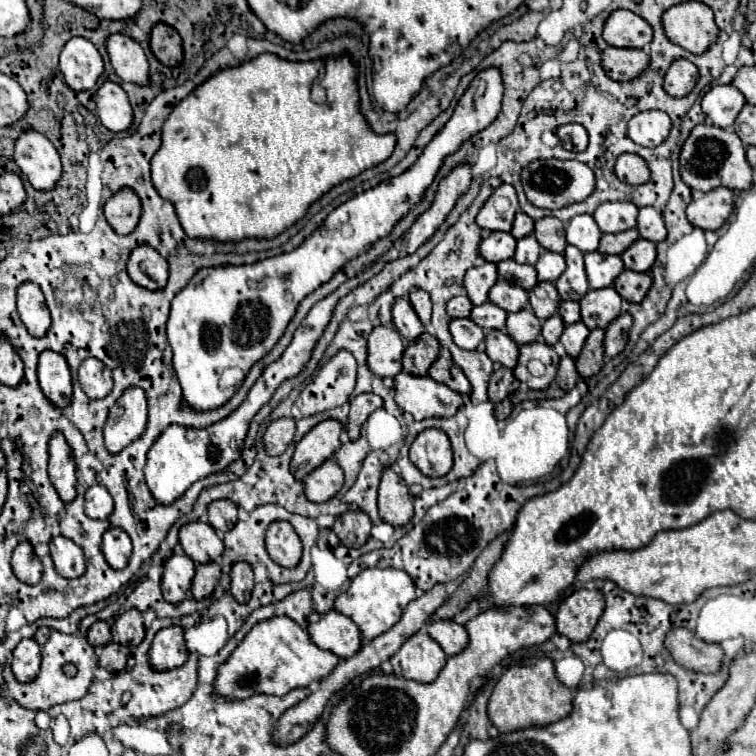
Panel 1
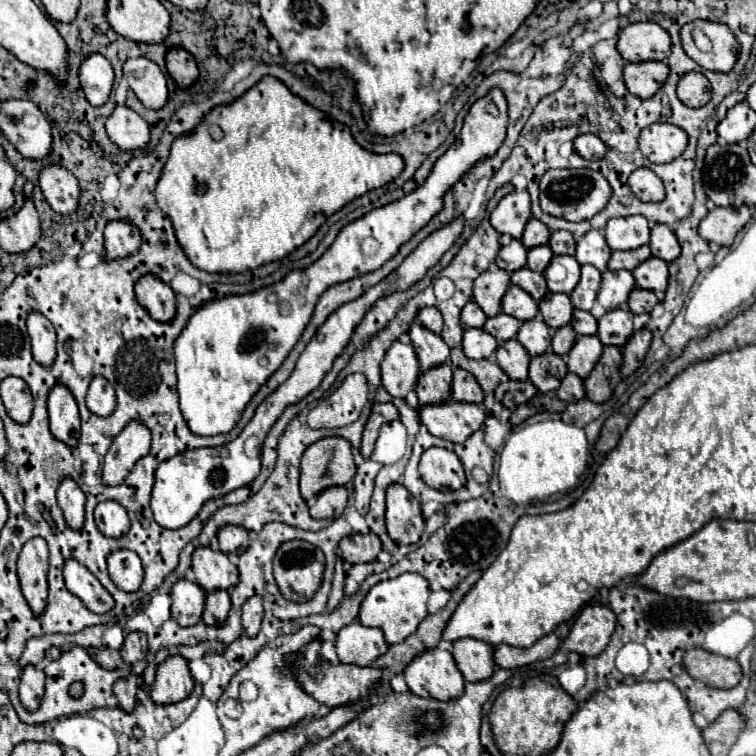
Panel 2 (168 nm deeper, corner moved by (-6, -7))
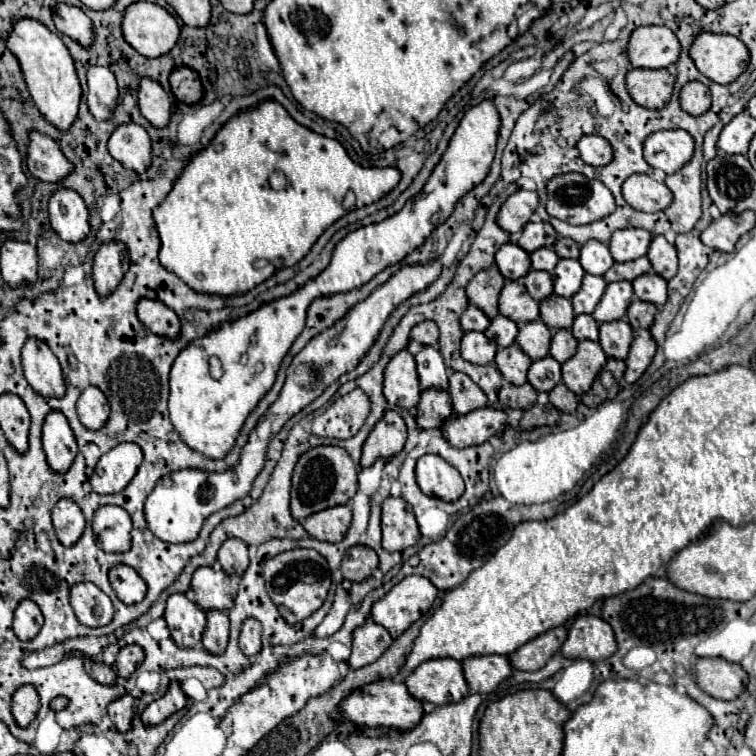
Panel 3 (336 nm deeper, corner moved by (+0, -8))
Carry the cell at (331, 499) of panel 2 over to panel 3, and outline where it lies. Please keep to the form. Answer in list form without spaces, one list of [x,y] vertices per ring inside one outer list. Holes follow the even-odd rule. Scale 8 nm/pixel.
[[[347,504],[331,506],[307,516],[301,524],[317,540],[341,540],[351,522],[351,508]]]

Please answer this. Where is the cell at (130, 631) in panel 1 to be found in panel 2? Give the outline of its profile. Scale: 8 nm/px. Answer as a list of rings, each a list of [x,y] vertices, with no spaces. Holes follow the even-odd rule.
[[[129,633],[121,647],[121,657],[125,663],[133,665],[147,657],[147,637],[143,633]]]

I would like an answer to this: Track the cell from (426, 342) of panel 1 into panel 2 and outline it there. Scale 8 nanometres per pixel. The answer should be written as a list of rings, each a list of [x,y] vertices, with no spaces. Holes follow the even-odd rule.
[[[445,363],[441,367],[433,367],[433,371],[425,371],[417,383],[419,403],[425,407],[429,403],[445,403],[451,399],[451,381],[453,371]]]

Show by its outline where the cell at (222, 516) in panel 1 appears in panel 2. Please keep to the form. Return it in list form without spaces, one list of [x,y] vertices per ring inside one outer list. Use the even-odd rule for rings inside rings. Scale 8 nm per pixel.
[[[235,525],[223,527],[219,531],[217,539],[219,539],[221,551],[225,551],[227,555],[241,553],[241,551],[245,551],[245,547],[249,547],[249,533],[243,527],[235,527]]]

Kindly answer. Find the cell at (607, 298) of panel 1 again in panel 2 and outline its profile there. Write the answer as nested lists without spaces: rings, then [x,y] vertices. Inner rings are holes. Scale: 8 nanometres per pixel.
[[[625,309],[607,311],[599,319],[599,339],[603,345],[623,347],[633,335],[633,313]]]

